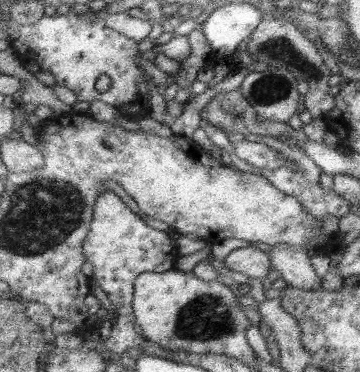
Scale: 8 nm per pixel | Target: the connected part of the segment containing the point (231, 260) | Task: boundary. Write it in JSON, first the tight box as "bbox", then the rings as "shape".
{"bbox":[222,246,273,282],"shape":[[[253,246],[231,251],[222,262],[227,269],[257,278],[261,282],[269,275],[269,271],[273,267],[270,255]]]}

